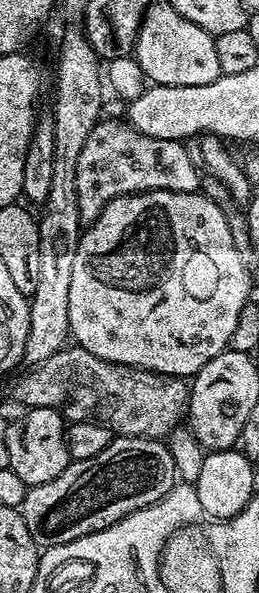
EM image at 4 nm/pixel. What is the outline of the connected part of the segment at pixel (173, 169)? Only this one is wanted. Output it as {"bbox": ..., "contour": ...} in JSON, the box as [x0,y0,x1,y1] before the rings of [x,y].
{"bbox":[76,120,202,223],"contour":[[[124,120],[97,122],[86,140],[86,148],[82,148],[82,156],[78,156],[76,191],[81,223],[95,222],[102,208],[106,208],[110,200],[120,198],[123,194],[141,194],[147,190],[199,191],[202,174],[198,169],[197,159],[188,155],[186,147],[184,142],[146,136]]]}

